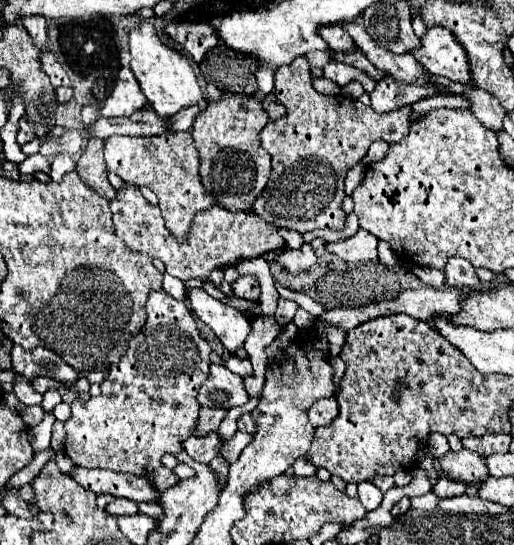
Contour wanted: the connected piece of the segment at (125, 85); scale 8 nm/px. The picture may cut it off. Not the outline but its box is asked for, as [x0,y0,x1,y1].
[100,67,146,117]

